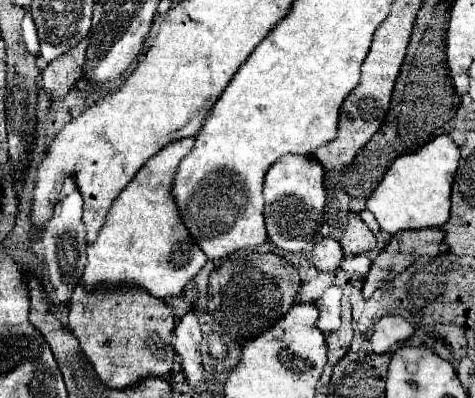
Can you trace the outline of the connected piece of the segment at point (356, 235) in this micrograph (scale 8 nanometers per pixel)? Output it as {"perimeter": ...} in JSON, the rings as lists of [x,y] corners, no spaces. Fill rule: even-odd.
{"perimeter":[[[351,212],[347,228],[345,228],[343,238],[341,238],[341,246],[343,246],[343,252],[347,256],[357,256],[357,254],[365,254],[365,252],[375,250],[377,238],[369,230],[369,226],[359,218],[359,214]]]}

